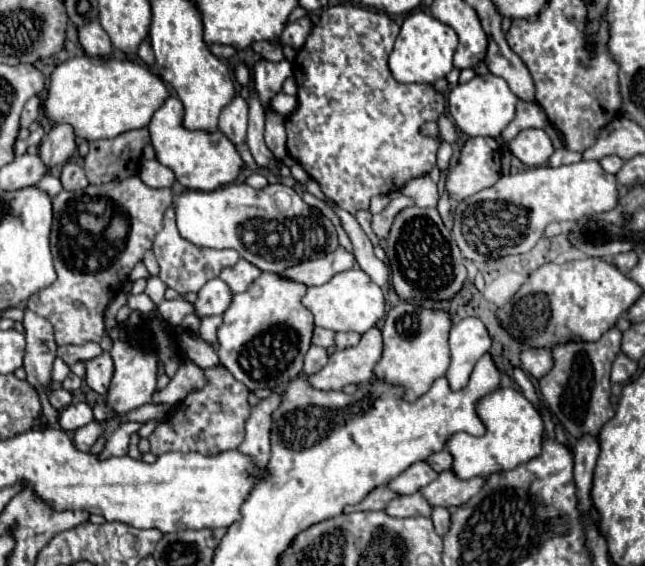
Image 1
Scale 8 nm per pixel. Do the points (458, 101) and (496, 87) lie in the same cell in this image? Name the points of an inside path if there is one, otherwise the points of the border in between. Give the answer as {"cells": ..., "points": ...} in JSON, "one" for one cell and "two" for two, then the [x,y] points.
{"cells":"one","points":[[477,102]]}

